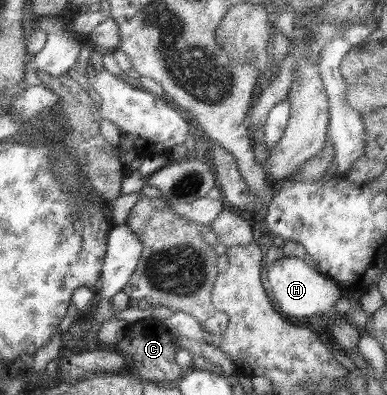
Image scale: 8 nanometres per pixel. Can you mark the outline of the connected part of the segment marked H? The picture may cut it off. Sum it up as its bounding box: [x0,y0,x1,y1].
[266,257,341,323]

